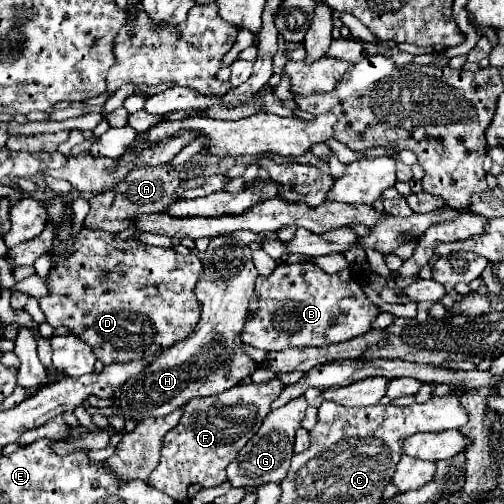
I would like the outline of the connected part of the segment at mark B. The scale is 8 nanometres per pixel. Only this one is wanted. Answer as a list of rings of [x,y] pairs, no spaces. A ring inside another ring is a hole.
[[[280,262],[270,276],[258,276],[258,310],[242,330],[242,342],[262,350],[284,350],[298,346],[328,346],[366,334],[380,308],[364,294],[364,274],[342,270],[328,274],[314,262]]]

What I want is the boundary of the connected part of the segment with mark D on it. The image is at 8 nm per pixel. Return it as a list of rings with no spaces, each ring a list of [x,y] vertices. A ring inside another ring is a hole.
[[[82,228],[74,254],[50,270],[50,296],[40,300],[40,310],[52,328],[68,326],[90,344],[100,362],[140,360],[160,354],[196,330],[202,306],[194,288],[202,274],[204,268],[196,254],[182,256],[168,248],[144,244],[134,236],[120,240],[118,234]],[[106,272],[110,278],[98,280]],[[54,288],[58,288],[56,300]]]

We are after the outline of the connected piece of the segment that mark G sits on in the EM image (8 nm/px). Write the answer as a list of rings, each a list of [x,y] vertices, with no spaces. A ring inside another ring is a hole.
[[[304,396],[294,398],[292,402],[272,410],[256,436],[238,452],[238,458],[228,466],[228,482],[232,486],[260,486],[266,482],[280,482],[290,466],[290,458],[294,456],[294,434],[302,424],[304,412],[308,408],[308,402]]]

